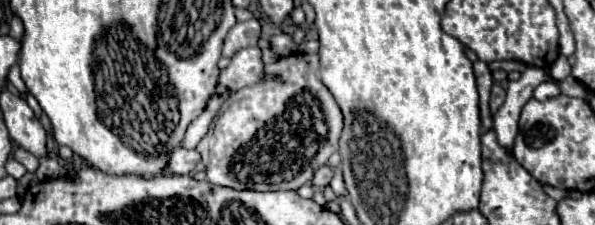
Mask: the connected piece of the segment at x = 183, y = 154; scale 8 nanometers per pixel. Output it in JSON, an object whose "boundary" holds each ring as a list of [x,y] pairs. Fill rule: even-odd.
{"boundary":[[[176,147],[170,153],[170,163],[166,167],[166,173],[188,175],[188,173],[192,173],[192,169],[196,167],[198,161],[200,161],[200,155],[196,151],[188,151],[184,147]]]}

